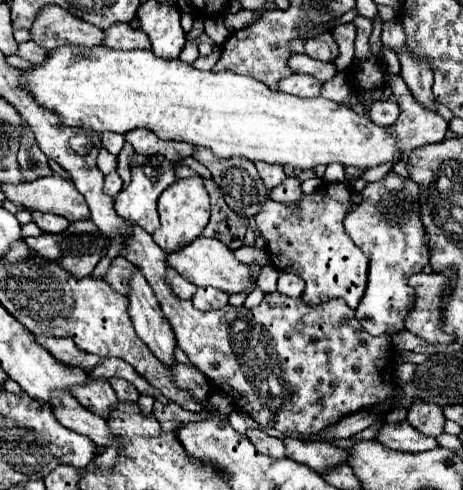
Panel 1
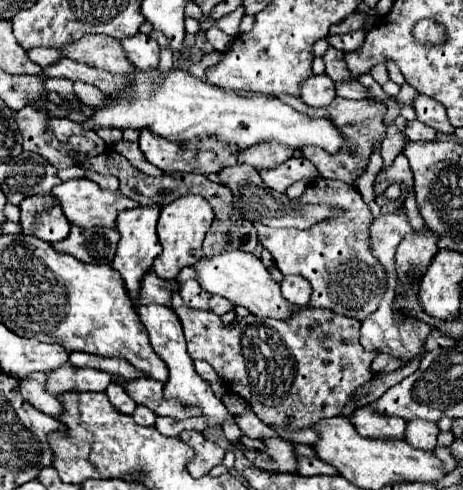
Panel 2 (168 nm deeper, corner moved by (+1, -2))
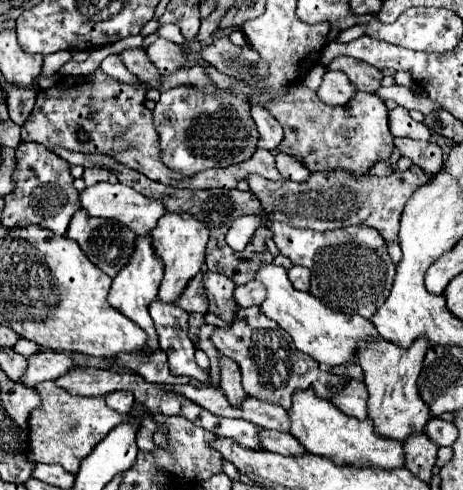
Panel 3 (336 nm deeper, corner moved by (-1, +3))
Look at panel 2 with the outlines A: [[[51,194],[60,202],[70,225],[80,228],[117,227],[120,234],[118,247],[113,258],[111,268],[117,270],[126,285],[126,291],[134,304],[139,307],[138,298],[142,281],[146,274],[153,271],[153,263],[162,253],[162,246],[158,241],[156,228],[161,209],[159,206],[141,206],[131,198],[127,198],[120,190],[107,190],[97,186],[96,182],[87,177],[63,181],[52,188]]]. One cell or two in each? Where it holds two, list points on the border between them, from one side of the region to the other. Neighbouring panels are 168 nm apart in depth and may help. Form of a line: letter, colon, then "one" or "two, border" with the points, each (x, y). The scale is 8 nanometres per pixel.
A: two, border (139, 206), (124, 209), (116, 218), (117, 226)

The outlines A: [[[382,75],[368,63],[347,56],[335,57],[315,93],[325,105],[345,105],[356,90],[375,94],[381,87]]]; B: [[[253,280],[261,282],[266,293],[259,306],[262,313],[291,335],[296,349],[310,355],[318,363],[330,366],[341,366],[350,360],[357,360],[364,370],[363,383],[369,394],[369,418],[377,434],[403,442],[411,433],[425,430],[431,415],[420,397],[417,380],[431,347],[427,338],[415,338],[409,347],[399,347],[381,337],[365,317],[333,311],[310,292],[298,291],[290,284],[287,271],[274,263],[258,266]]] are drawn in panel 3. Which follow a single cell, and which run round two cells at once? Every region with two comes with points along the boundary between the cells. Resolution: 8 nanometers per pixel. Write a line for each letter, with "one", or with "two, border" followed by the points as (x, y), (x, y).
A: two, border (327, 70), (340, 70), (356, 89)
B: two, border (377, 334), (362, 338), (358, 342), (356, 358)

